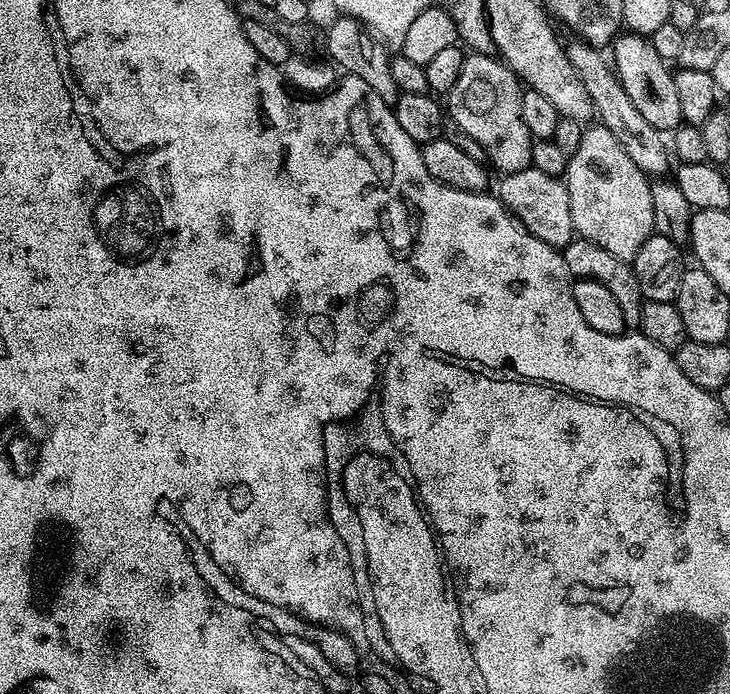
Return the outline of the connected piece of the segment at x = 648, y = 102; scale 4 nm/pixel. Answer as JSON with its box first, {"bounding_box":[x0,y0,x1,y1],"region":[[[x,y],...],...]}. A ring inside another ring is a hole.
{"bounding_box":[610,31,684,134],"region":[[[625,31],[612,41],[610,51],[610,63],[620,80],[622,90],[626,90],[630,102],[634,102],[634,107],[640,111],[642,118],[646,118],[646,122],[650,122],[650,126],[662,134],[679,128],[684,119],[678,89],[674,86],[674,72],[669,61],[658,58],[658,50],[654,50],[651,39]]]}

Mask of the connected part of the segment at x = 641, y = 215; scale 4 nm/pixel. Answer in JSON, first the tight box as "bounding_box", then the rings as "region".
{"bounding_box":[566,122,656,260],"region":[[[596,122],[585,127],[578,150],[569,155],[566,183],[575,235],[602,246],[602,250],[610,250],[614,258],[633,260],[642,242],[654,234],[656,226],[650,180],[641,168],[634,166],[622,142],[618,142],[603,124]]]}

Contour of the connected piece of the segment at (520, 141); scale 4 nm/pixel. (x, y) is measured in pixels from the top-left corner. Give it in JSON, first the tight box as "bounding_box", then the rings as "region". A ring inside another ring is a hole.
{"bounding_box":[446,52,534,173],"region":[[[483,52],[465,55],[458,80],[446,94],[446,112],[459,131],[478,142],[483,155],[488,155],[487,163],[493,169],[496,167],[497,173],[517,172],[531,165],[534,141],[530,130],[526,130],[526,122],[522,122],[522,85],[495,55]]]}

